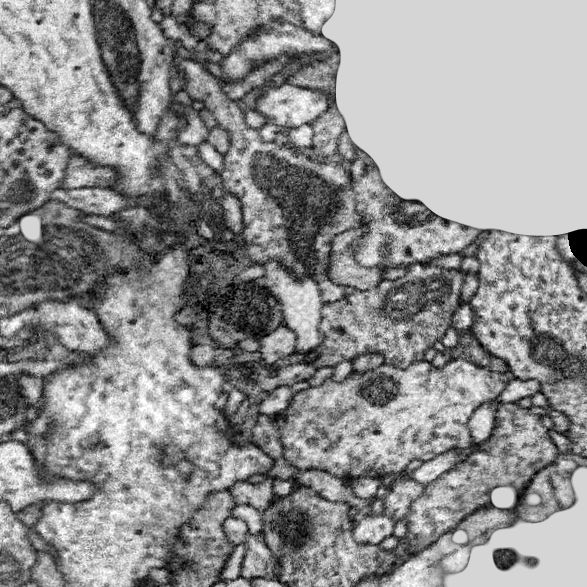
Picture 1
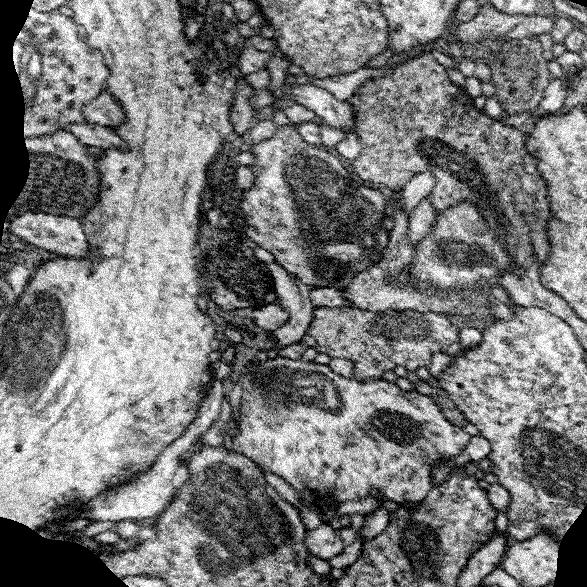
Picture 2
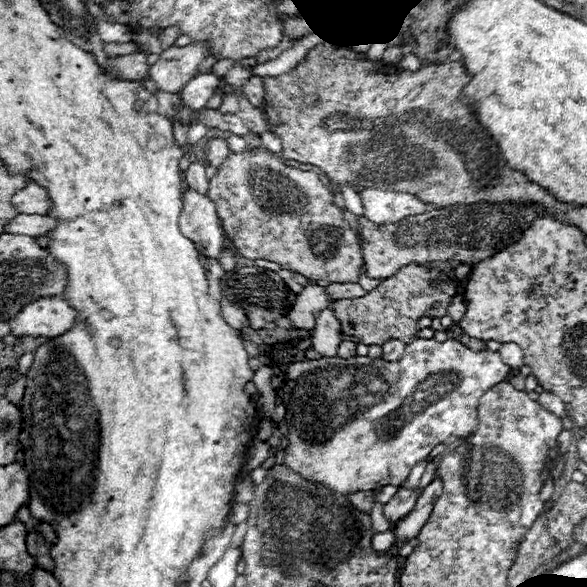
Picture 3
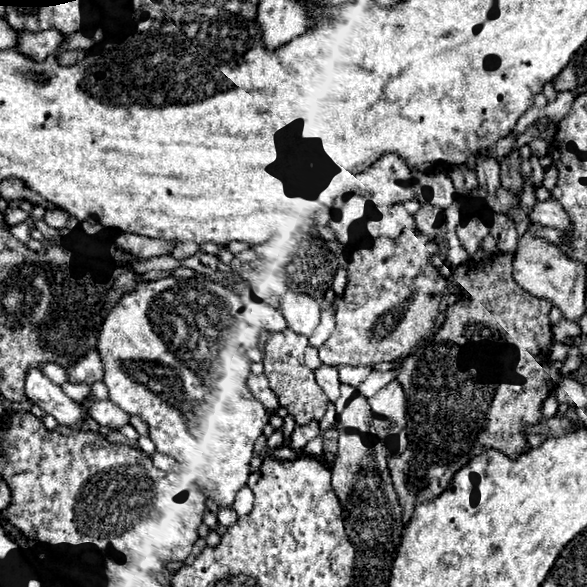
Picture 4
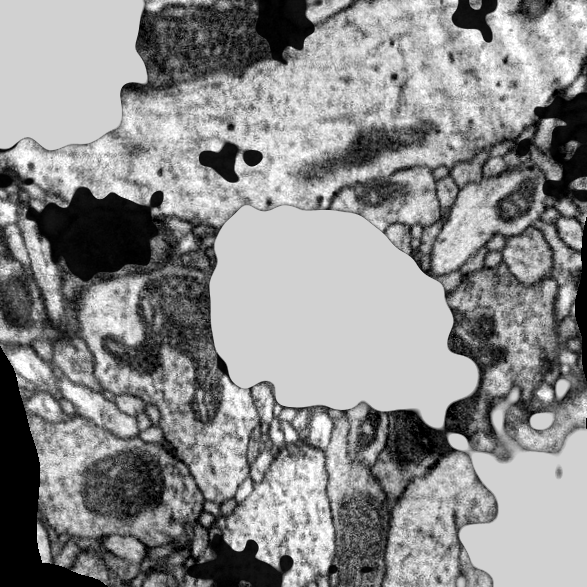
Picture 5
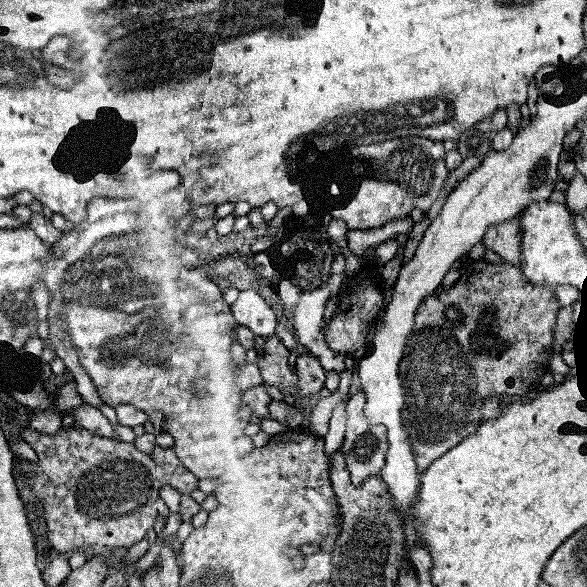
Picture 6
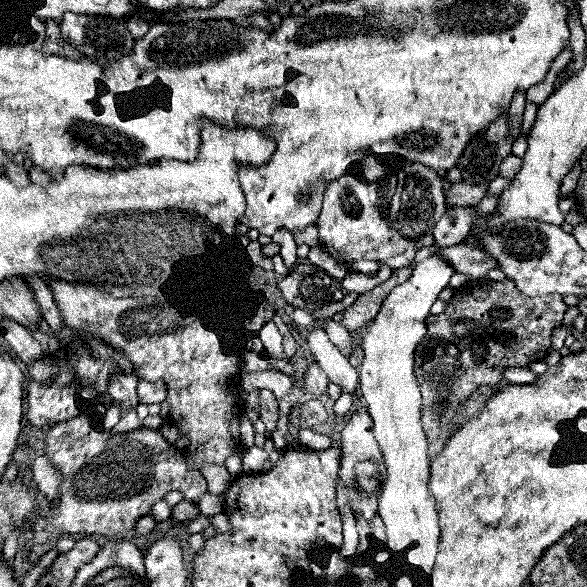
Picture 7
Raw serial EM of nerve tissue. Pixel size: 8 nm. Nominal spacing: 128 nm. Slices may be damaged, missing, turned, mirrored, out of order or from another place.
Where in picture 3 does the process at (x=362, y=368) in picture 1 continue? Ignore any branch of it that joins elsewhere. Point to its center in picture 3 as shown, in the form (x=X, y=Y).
(x=393, y=350)

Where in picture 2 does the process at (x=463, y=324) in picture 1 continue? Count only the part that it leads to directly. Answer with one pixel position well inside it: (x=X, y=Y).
(x=439, y=363)

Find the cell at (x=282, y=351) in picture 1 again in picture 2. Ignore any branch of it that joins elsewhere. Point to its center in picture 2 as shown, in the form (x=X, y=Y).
(x=271, y=317)

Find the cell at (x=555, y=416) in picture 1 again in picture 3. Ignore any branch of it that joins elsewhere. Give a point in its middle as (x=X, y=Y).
(x=556, y=405)

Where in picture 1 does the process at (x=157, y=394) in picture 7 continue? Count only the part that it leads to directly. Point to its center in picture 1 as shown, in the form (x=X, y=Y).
(x=372, y=529)

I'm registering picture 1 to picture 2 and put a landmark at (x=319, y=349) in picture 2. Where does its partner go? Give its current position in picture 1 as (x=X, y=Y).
(x=348, y=348)

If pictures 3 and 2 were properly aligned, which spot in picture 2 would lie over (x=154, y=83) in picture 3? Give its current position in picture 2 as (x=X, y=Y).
(x=236, y=52)

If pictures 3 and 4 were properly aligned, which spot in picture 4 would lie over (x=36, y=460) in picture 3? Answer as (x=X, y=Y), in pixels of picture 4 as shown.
(x=145, y=43)

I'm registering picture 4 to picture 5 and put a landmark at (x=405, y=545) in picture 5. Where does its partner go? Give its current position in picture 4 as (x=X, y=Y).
(x=422, y=553)

